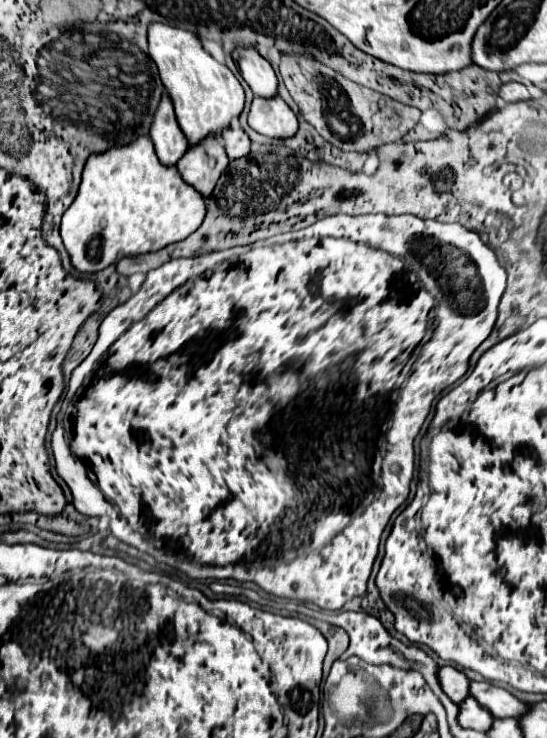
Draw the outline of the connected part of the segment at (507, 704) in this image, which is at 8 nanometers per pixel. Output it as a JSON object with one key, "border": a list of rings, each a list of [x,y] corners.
{"border":[[[471,681],[469,683],[469,695],[475,697],[479,701],[479,705],[483,705],[483,709],[487,709],[493,717],[519,717],[521,713],[525,713],[527,705],[523,701],[519,701],[515,695],[511,695],[509,691],[495,687],[487,681]]]}

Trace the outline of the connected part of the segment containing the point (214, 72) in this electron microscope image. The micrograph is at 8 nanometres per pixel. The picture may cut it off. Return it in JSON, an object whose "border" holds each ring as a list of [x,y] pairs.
{"border":[[[153,23],[149,27],[149,55],[159,69],[165,91],[173,101],[177,123],[191,147],[199,145],[209,135],[221,137],[231,121],[241,115],[245,107],[245,93],[241,83],[227,65],[217,63],[209,53],[205,53],[195,33],[163,23]]]}

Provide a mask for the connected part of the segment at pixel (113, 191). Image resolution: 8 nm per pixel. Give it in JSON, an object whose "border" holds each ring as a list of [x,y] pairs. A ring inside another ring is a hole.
{"border":[[[139,137],[127,147],[113,147],[101,155],[91,155],[85,169],[79,193],[73,205],[65,211],[61,221],[61,237],[71,257],[73,267],[79,273],[97,273],[109,265],[115,265],[121,257],[135,257],[141,253],[153,253],[165,245],[183,241],[189,233],[197,231],[205,217],[205,201],[201,193],[191,189],[179,175],[177,167],[165,167],[159,163],[149,137]]]}

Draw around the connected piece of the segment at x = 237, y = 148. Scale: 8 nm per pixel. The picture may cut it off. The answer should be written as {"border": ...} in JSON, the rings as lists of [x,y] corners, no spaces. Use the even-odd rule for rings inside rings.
{"border":[[[233,123],[225,131],[225,151],[230,161],[247,157],[251,151],[251,141],[239,123]]]}

